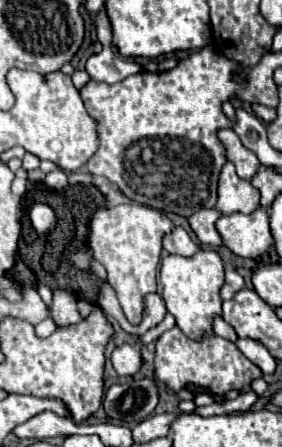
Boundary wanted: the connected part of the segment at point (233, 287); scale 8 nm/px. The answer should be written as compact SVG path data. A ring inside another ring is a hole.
M226 270L226 282L224 282L222 290L220 290L222 300L232 298L232 296L234 296L238 290L242 290L242 288L244 288L244 278L242 278L236 270Z

